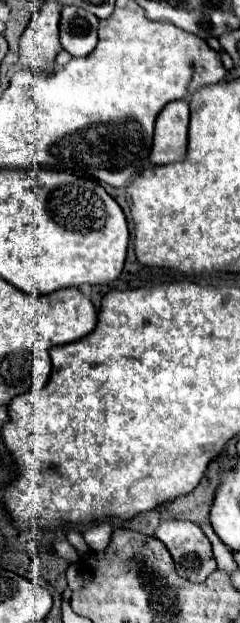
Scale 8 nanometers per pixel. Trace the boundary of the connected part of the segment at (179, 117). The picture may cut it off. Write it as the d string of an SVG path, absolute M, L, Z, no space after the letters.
M176 100L164 106L156 118L154 144L150 150L152 164L172 164L186 156L190 110L186 100Z

